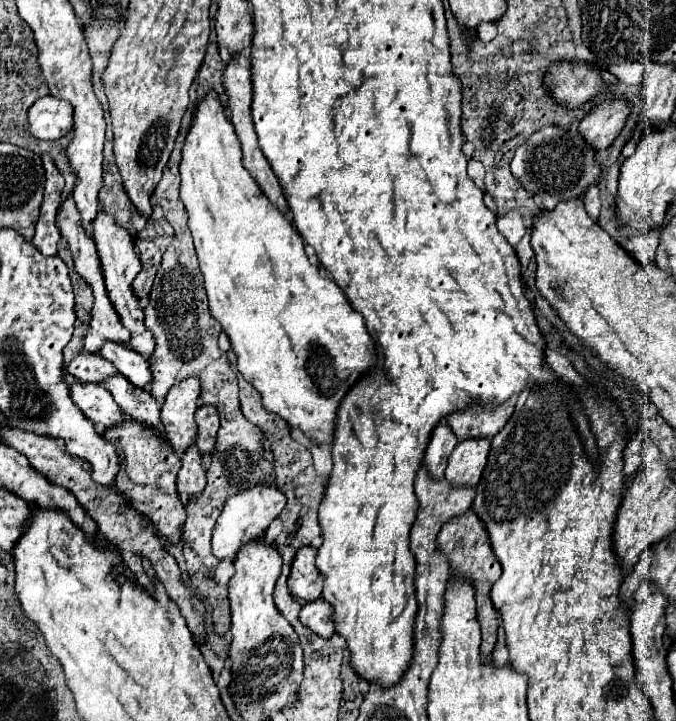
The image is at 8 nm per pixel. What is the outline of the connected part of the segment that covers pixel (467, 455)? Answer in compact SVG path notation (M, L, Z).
M488 439L460 441L448 459L446 481L454 487L476 487L486 467L488 451Z

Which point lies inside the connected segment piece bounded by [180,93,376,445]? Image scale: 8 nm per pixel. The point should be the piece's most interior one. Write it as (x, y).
(299, 342)

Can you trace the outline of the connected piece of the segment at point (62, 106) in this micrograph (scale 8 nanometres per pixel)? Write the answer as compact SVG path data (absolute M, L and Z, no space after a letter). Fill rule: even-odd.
M46 95L30 107L28 123L36 139L60 139L72 129L72 105Z

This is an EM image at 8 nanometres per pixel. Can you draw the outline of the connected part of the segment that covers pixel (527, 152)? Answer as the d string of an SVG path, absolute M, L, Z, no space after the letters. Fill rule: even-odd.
M576 123L570 129L542 127L524 145L516 149L512 159L512 173L520 179L522 187L530 191L542 209L554 209L558 201L580 197L588 183L600 175L600 167L594 161L594 149L578 135Z

